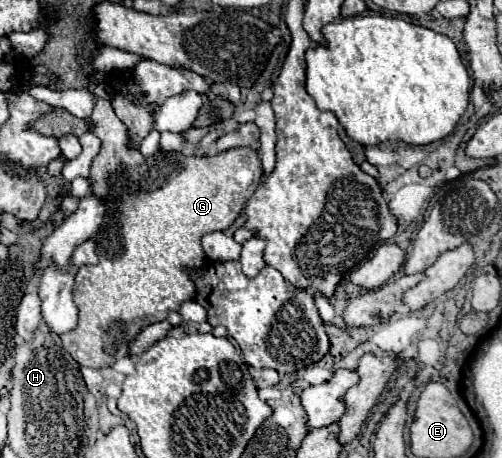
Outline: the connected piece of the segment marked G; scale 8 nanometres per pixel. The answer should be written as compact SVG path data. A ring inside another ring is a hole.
M98 99L86 121L92 123L88 125L90 131L102 141L100 153L92 161L92 191L110 203L110 215L106 217L102 231L96 235L98 265L80 267L76 273L74 303L78 305L78 327L60 335L60 343L80 365L104 369L126 357L128 345L144 327L164 321L168 313L178 311L184 301L194 297L190 271L206 263L200 239L206 233L228 229L236 221L246 201L254 195L262 179L262 169L256 151L250 147L228 149L214 157L186 157L184 153L160 151L146 159L138 149L126 149L126 127L114 115L108 99Z

